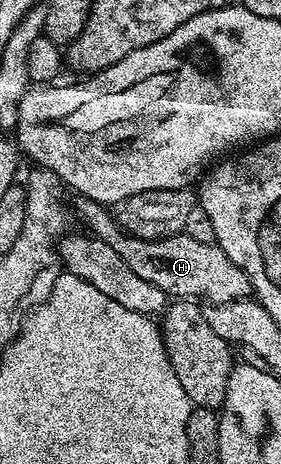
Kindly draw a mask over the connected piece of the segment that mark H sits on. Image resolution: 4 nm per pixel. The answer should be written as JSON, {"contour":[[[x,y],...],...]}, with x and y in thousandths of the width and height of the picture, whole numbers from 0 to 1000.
{"contour":[[[281,422],[260,457],[281,463],[320,506],[367,517],[456,569],[498,599],[516,599],[544,616],[559,616],[601,642],[712,642],[726,638],[740,657],[797,655],[858,647],[897,636],[893,610],[865,580],[843,575],[769,524],[701,522],[701,513],[673,513],[658,504],[605,509],[584,517],[505,517],[470,509],[423,485],[399,450],[374,440],[349,440],[317,427]]]}

